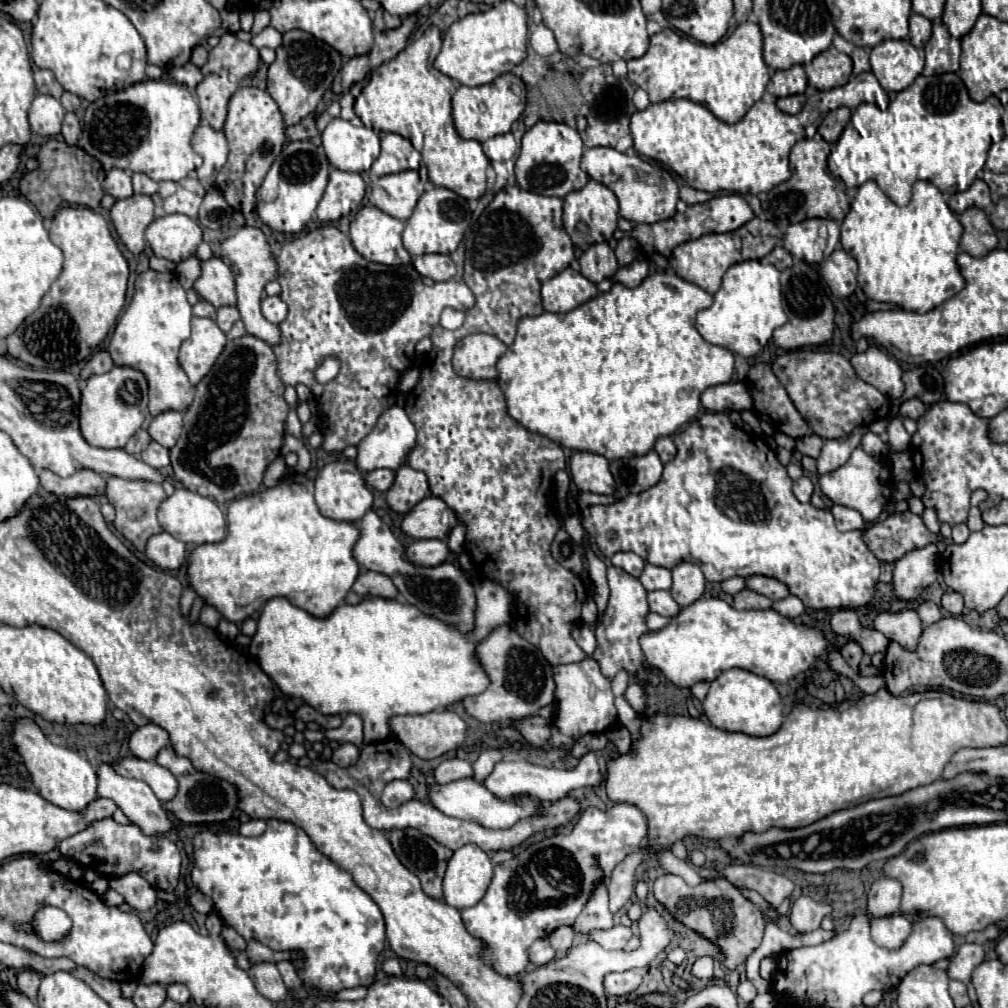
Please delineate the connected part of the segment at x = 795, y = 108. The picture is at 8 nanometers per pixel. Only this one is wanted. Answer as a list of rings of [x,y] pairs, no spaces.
[[[794,94],[794,96],[786,96],[786,98],[778,98],[778,100],[776,100],[778,108],[780,108],[782,112],[786,112],[786,114],[796,114],[796,112],[800,112],[802,106],[804,106],[804,102],[806,102],[806,96],[804,96],[804,94]]]

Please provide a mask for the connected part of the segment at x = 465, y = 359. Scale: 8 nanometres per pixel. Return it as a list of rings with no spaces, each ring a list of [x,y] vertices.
[[[468,334],[454,348],[454,372],[464,378],[496,378],[496,360],[506,350],[506,344],[492,334]]]

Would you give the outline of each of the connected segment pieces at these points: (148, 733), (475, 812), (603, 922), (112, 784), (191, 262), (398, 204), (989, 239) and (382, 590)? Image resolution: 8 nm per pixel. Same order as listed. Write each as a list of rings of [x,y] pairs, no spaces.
[[[146,724],[142,728],[136,728],[130,736],[130,752],[142,760],[154,760],[156,754],[168,746],[168,734],[156,726],[156,724]]]
[[[472,778],[466,780],[454,780],[454,784],[434,784],[428,790],[428,802],[440,810],[446,816],[452,818],[462,818],[462,820],[472,820],[478,822],[480,826],[486,828],[510,828],[514,826],[520,818],[532,816],[538,810],[538,802],[536,800],[520,800],[520,802],[512,802],[512,800],[504,800],[504,798],[496,798],[494,794],[490,794],[482,782],[474,782]]]
[[[602,882],[590,894],[590,900],[582,908],[578,920],[572,924],[572,930],[576,934],[590,934],[592,930],[606,930],[606,928],[612,928],[612,926],[614,926],[614,916],[608,910],[606,882]]]
[[[106,762],[96,768],[96,774],[98,774],[98,796],[114,800],[116,806],[130,818],[130,822],[136,824],[136,826],[140,826],[144,834],[148,834],[148,836],[166,834],[172,828],[172,822],[170,822],[168,814],[160,808],[162,806],[160,800],[154,796],[154,792],[150,790],[150,786],[146,782],[118,776],[114,772],[114,768],[110,764],[106,764]]]
[[[196,256],[180,262],[176,266],[176,276],[178,276],[178,282],[182,284],[184,290],[190,290],[194,286],[194,280],[200,276],[200,260]]]
[[[404,170],[398,174],[376,178],[372,182],[370,202],[398,220],[408,220],[422,192],[424,192],[424,184],[420,182],[418,172]]]
[[[968,208],[960,216],[960,224],[964,226],[964,234],[960,240],[960,248],[964,252],[970,252],[970,256],[984,256],[986,252],[996,248],[996,230],[990,226],[984,210]]]
[[[362,570],[360,576],[356,578],[354,586],[350,588],[350,592],[346,596],[346,602],[348,604],[358,604],[362,600],[362,596],[366,596],[366,594],[382,596],[382,598],[394,598],[398,594],[398,590],[390,582],[390,576],[380,574],[380,572]]]

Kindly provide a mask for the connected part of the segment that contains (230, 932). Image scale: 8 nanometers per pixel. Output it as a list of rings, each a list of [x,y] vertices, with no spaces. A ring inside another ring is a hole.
[[[224,926],[222,928],[222,940],[230,946],[230,948],[234,948],[234,950],[240,950],[240,948],[244,948],[244,942],[242,940],[238,940],[238,932],[234,930],[234,928],[228,928],[228,926]]]

